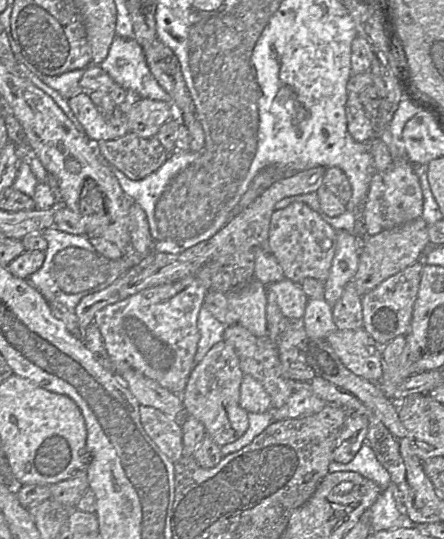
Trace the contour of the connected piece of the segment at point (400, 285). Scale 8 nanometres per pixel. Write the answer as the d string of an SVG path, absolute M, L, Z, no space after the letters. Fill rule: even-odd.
M419 260L362 296L363 328L381 346L409 331L424 264Z

